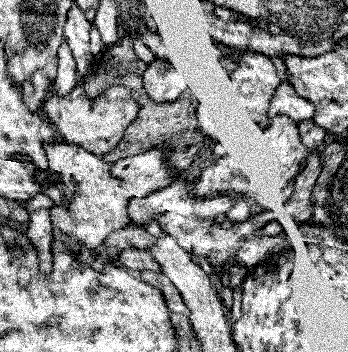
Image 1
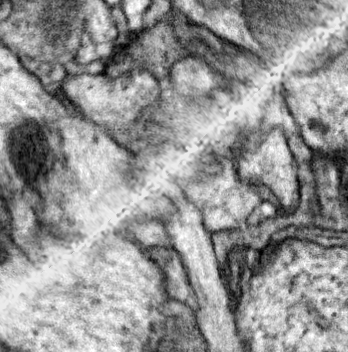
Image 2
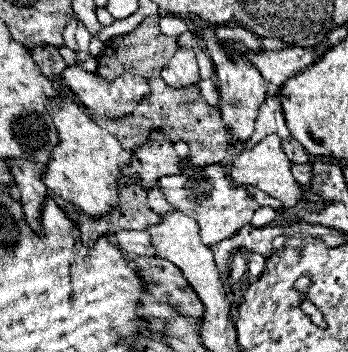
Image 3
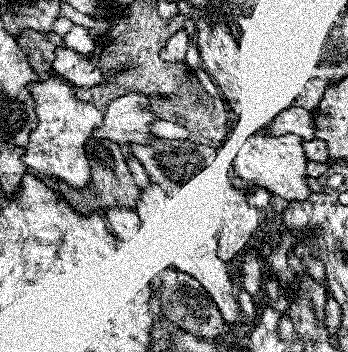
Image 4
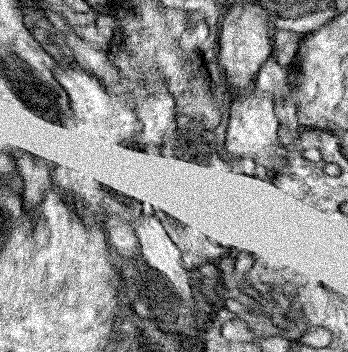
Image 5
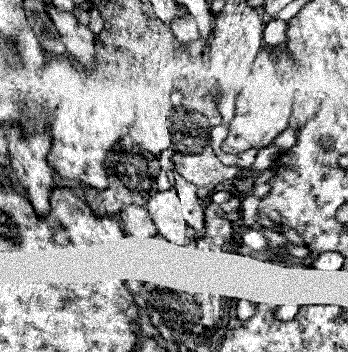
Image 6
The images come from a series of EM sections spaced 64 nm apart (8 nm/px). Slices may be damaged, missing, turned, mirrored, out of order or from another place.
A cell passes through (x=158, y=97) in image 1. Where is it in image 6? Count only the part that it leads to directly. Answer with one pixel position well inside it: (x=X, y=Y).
(x=185, y=30)

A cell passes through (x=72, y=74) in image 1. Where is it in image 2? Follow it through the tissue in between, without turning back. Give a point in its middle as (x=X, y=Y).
(x=90, y=54)

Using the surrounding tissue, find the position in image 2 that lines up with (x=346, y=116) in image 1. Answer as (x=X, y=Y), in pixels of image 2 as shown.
(x=331, y=136)

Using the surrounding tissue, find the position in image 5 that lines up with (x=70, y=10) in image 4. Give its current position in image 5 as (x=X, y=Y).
(x=84, y=6)

